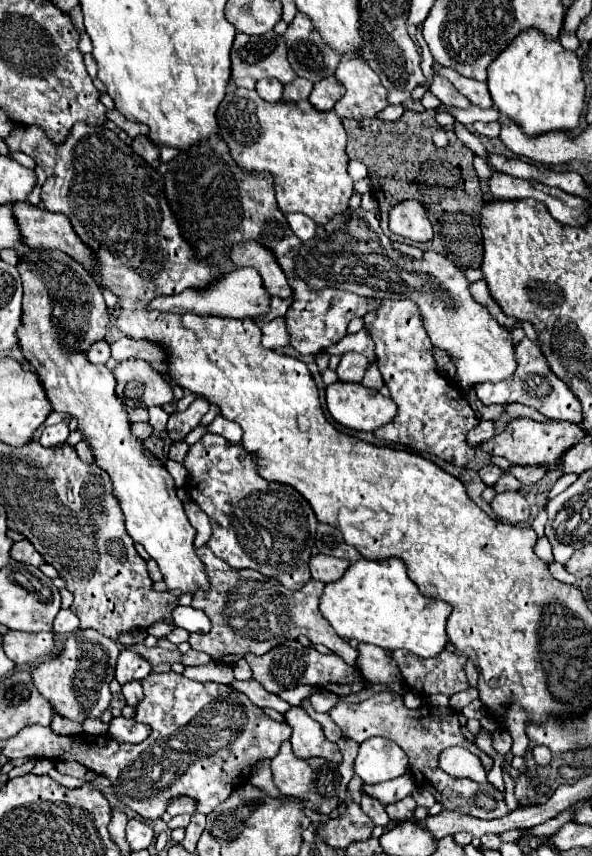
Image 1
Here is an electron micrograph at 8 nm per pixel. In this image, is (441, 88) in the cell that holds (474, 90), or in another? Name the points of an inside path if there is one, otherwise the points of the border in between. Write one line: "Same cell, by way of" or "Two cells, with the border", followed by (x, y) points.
Two cells, with the border (435, 74), (450, 81), (464, 97), (467, 97), (467, 100), (471, 101), (473, 106)

